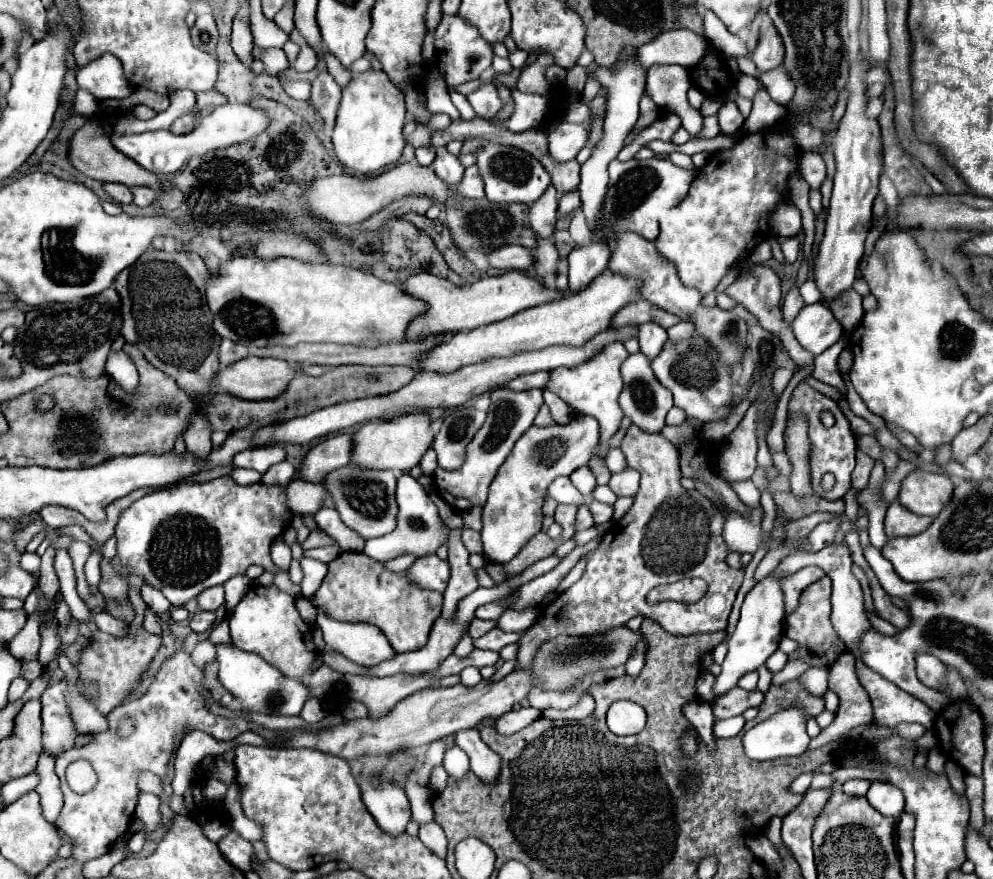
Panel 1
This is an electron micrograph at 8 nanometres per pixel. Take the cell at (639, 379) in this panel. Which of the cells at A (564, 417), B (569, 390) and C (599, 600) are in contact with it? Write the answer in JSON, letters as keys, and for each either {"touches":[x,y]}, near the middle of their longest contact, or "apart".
{"A":"apart","B":{"touches":[622,386]},"C":{"touches":[644,430]}}

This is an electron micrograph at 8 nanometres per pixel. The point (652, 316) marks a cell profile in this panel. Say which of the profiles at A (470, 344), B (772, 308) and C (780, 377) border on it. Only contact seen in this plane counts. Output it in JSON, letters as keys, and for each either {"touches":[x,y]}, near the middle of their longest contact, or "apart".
{"A":{"touches":[622,308]},"B":"apart","C":"apart"}

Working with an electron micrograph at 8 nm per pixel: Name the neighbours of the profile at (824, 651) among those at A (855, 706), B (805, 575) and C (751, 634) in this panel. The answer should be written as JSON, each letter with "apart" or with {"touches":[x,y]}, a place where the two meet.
{"A":{"touches":[837,657]},"B":{"touches":[801,593]},"C":{"touches":[784,625]}}

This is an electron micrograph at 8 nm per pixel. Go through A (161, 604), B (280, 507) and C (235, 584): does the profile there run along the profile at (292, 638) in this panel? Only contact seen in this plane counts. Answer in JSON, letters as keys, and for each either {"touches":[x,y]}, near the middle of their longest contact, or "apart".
{"A":"apart","B":{"touches":[283,591]},"C":{"touches":[241,598]}}

